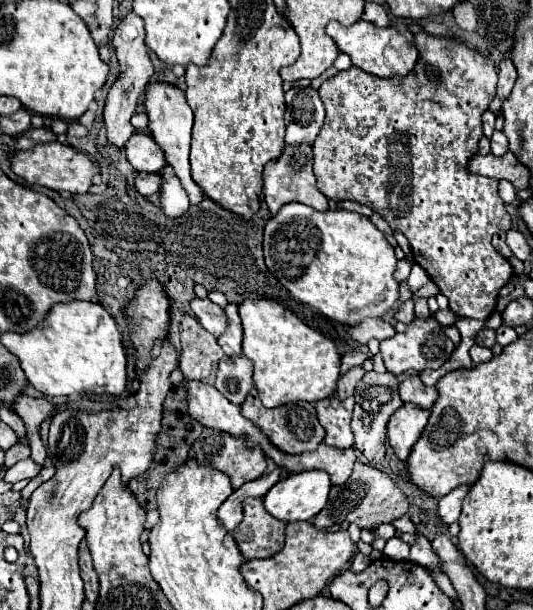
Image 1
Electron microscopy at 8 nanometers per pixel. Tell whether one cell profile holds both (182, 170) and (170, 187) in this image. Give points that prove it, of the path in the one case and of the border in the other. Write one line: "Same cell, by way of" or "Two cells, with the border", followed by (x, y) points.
Two cells, with the border (166, 164), (169, 164), (175, 170), (175, 175), (177, 175), (189, 196), (190, 206)

